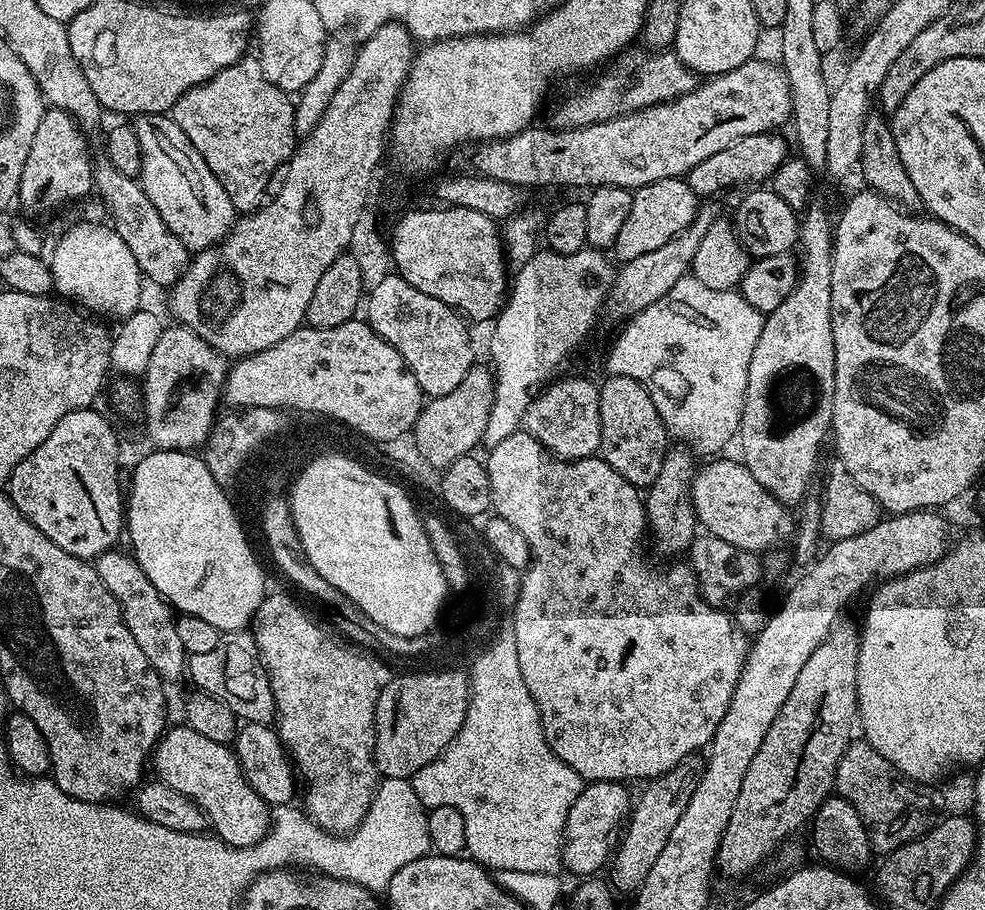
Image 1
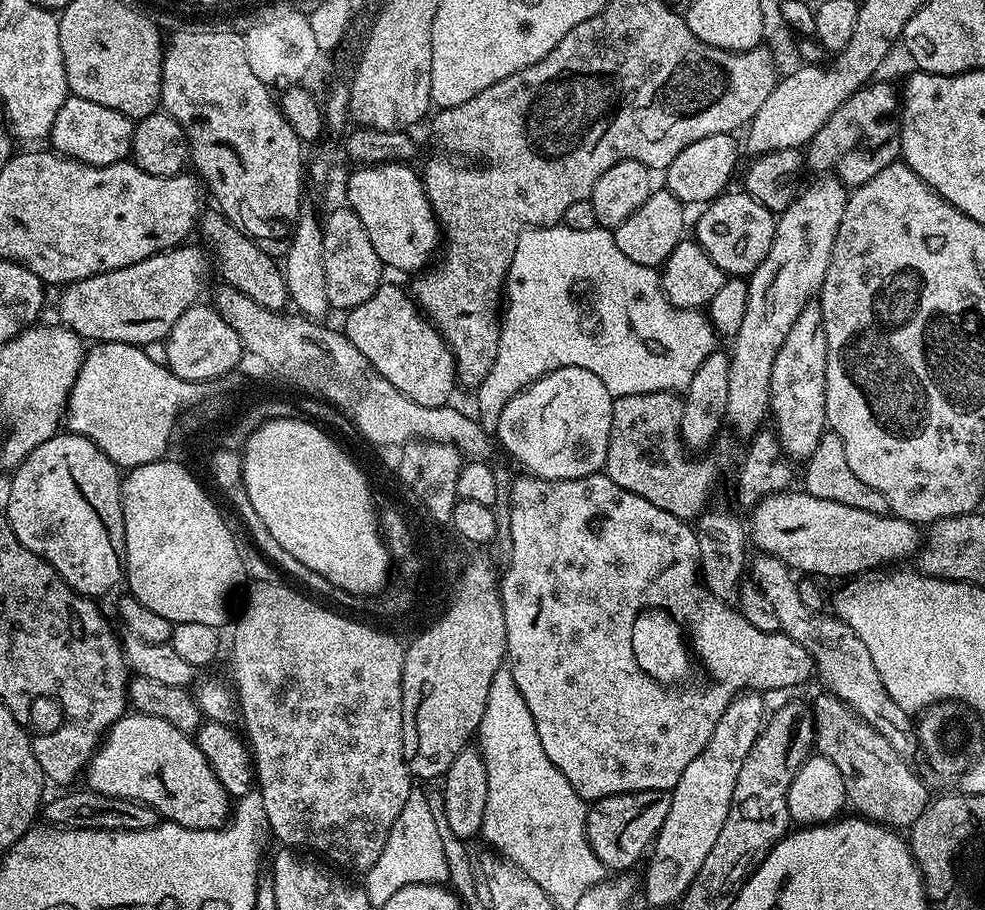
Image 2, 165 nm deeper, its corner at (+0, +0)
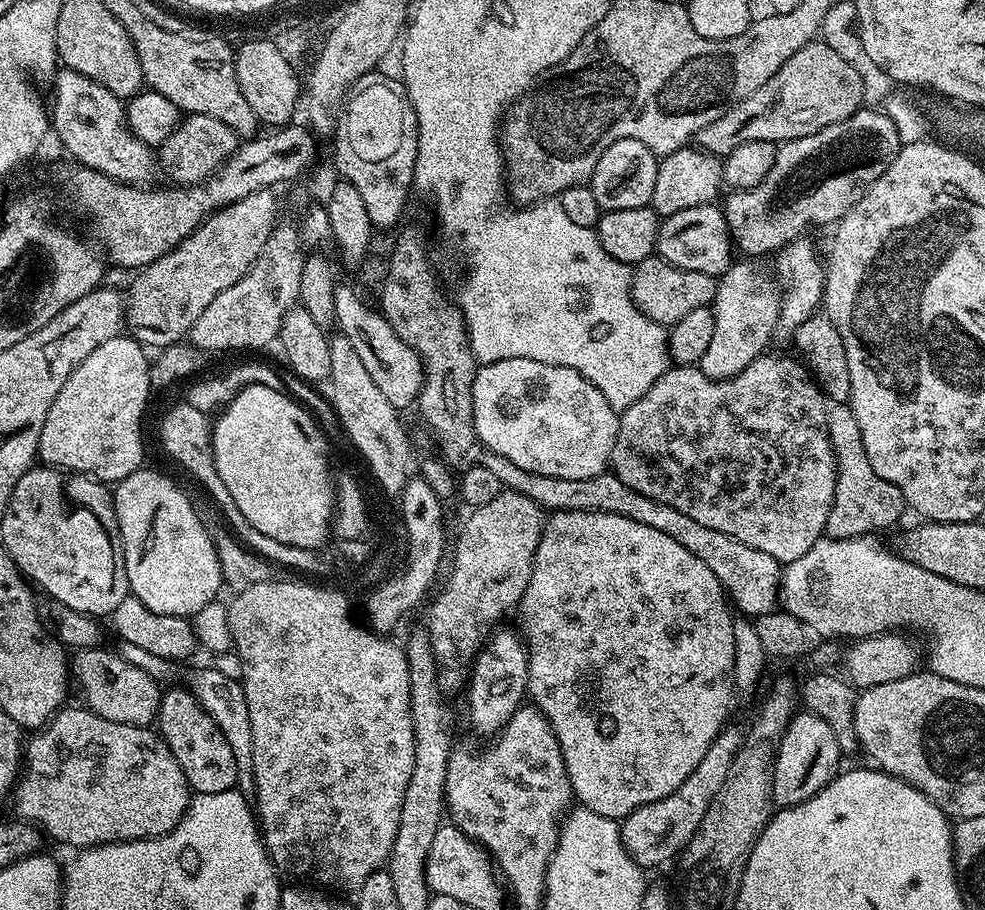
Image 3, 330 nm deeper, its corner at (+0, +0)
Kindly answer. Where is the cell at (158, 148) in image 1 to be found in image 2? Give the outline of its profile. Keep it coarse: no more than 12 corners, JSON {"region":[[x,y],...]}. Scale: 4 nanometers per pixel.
{"region":[[219,211],[198,232],[225,285],[266,310],[290,299],[281,265]]}

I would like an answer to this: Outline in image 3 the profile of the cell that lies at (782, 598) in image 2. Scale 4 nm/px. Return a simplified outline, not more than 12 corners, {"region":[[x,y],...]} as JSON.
{"region":[[480,450],[545,510],[617,512],[682,542],[745,617],[777,611],[782,565],[630,490],[609,470],[550,478]]}

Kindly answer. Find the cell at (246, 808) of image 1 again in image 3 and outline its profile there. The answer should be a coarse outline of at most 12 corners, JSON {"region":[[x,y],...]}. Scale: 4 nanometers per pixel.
{"region":[[61,708],[15,815],[76,850],[168,835],[194,793],[151,727]]}

